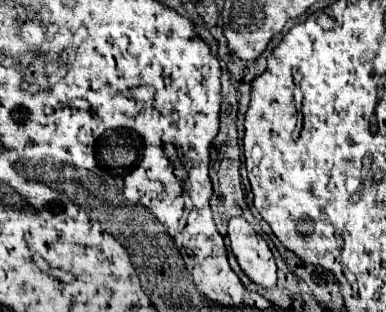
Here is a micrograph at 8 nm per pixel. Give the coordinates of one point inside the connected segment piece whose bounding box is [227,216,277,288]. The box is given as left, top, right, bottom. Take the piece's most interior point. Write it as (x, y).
(253, 254)

